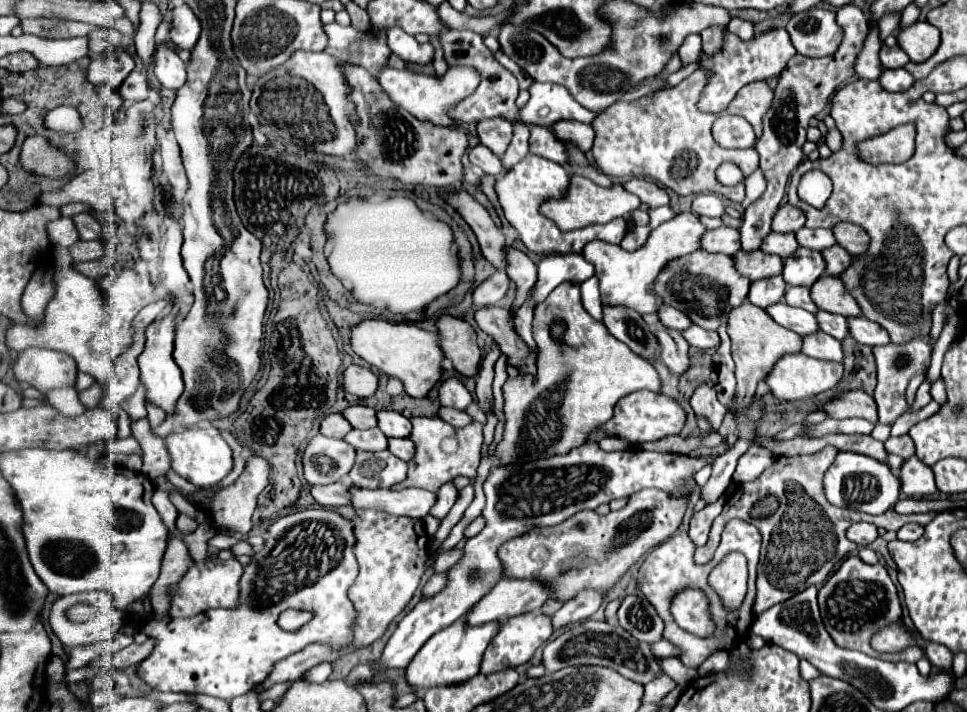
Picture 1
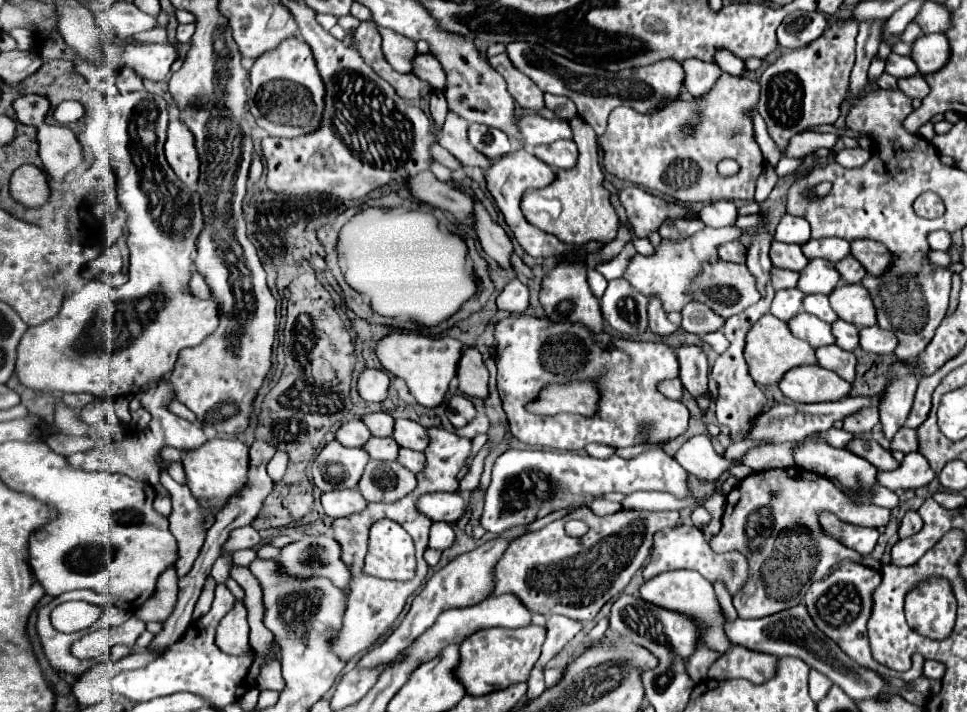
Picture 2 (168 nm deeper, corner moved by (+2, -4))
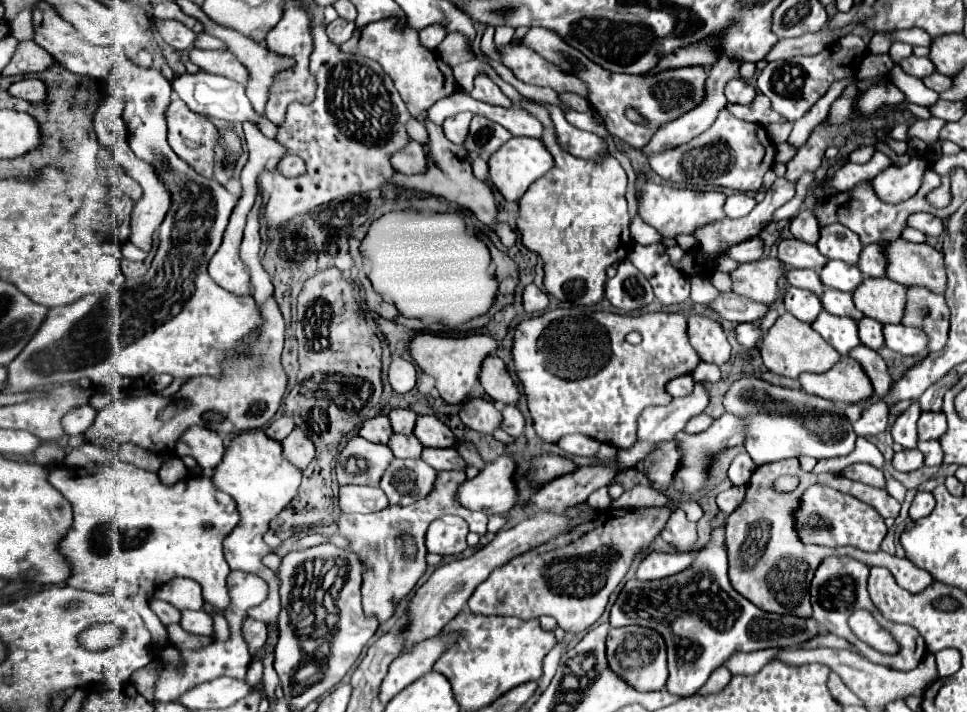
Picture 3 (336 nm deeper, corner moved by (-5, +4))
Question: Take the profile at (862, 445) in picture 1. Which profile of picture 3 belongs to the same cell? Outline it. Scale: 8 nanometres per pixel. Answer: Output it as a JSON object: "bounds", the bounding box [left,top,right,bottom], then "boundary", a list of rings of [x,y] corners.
{"bounds":[893,450,923,472],"boundary":[[[901,450],[893,456],[893,466],[899,472],[913,472],[923,466],[923,454],[919,450]]]}

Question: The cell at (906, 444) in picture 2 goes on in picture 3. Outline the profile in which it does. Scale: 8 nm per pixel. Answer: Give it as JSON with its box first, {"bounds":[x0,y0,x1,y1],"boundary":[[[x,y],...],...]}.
{"bounds":[917,412,947,442],"boundary":[[[923,412],[919,422],[917,422],[917,436],[919,442],[923,440],[937,440],[945,434],[947,422],[943,412]]]}

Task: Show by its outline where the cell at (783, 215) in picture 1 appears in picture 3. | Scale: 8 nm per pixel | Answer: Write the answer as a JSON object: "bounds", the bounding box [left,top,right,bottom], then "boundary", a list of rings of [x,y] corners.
{"bounds":[789,210,819,244],"boundary":[[[801,210],[795,218],[791,218],[789,230],[797,240],[803,240],[807,244],[815,244],[819,238],[819,222],[809,210]]]}

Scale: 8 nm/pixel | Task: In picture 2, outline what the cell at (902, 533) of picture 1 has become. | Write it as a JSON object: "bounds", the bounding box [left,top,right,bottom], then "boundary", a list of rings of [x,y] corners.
{"bounds":[898,510,922,538],"boundary":[[[908,510],[908,512],[904,514],[904,518],[902,518],[902,524],[900,524],[898,534],[900,534],[900,538],[908,538],[908,536],[916,534],[920,528],[922,528],[922,518],[920,518],[920,514],[918,514],[916,510]]]}

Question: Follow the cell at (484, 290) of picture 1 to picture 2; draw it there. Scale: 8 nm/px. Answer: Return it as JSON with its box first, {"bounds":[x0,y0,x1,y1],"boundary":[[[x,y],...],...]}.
{"bounds":[496,280,530,314],"boundary":[[[512,280],[512,282],[502,290],[502,294],[498,296],[496,304],[498,304],[498,310],[522,314],[522,312],[530,306],[528,288],[526,288],[520,280]]]}

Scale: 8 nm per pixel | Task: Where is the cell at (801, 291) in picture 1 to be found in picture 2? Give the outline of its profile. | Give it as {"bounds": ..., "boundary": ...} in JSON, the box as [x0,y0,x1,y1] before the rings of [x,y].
{"bounds":[804,294,838,324],"boundary":[[[808,294],[804,298],[804,310],[818,316],[820,320],[824,320],[828,324],[838,320],[838,314],[832,310],[832,306],[828,302],[828,296],[824,296],[824,294]]]}

